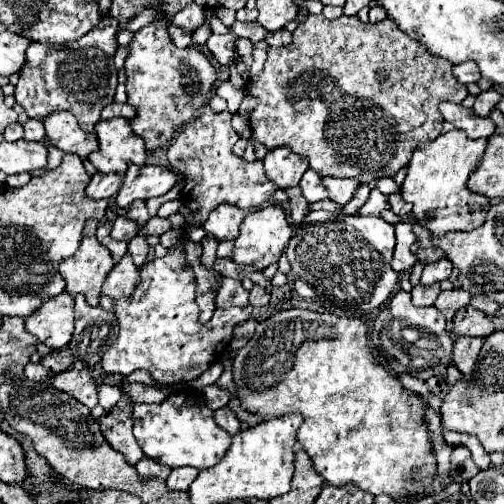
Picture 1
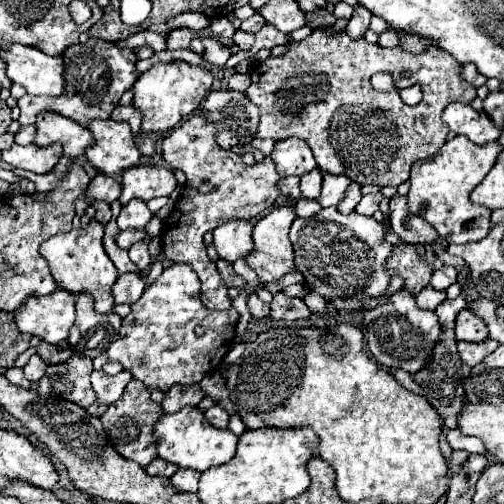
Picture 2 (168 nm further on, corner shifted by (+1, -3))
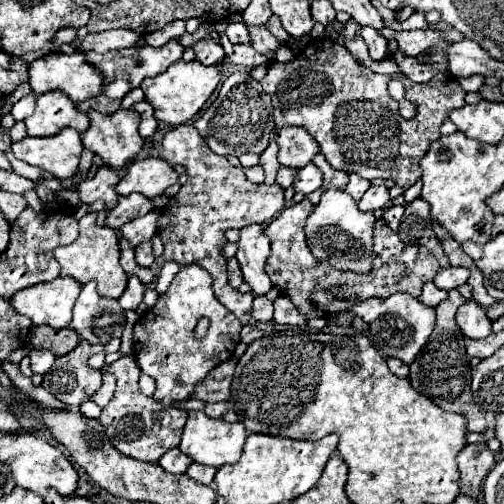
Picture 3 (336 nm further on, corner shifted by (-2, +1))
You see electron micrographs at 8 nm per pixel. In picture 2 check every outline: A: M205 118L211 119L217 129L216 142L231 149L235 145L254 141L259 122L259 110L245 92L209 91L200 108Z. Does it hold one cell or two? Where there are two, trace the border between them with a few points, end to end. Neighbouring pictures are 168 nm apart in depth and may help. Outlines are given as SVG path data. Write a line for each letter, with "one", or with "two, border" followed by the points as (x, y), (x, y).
A: one

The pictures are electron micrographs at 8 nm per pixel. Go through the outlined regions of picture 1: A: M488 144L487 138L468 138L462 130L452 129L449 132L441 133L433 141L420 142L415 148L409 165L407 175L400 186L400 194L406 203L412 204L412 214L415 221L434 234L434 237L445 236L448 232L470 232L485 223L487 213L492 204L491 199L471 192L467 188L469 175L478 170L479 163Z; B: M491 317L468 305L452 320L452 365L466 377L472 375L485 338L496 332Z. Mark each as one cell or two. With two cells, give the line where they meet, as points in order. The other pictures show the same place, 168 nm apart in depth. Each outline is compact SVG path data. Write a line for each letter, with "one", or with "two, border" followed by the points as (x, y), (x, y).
A: one
B: two, border (453, 336), (456, 334), (459, 336), (476, 336), (483, 339)

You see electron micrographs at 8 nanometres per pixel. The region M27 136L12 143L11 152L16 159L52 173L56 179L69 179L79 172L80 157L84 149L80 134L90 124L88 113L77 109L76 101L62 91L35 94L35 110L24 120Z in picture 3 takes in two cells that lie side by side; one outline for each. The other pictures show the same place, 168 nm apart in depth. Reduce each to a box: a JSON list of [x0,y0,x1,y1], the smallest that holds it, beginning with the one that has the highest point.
[[24,91,88,137],[10,128,83,180]]

